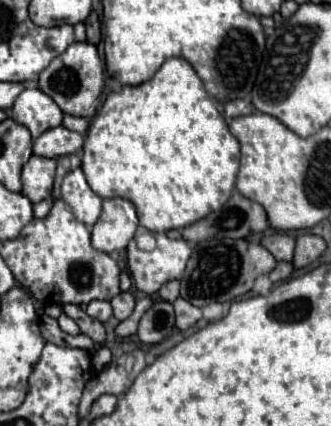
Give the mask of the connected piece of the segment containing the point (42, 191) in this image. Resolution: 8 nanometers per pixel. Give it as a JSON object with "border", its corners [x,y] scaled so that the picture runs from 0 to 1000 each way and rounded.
{"border":[[[94,366],[88,380],[69,390],[63,427],[69,427],[69,455],[106,479],[136,469],[154,455],[160,423],[166,423],[166,371],[124,371]]]}

